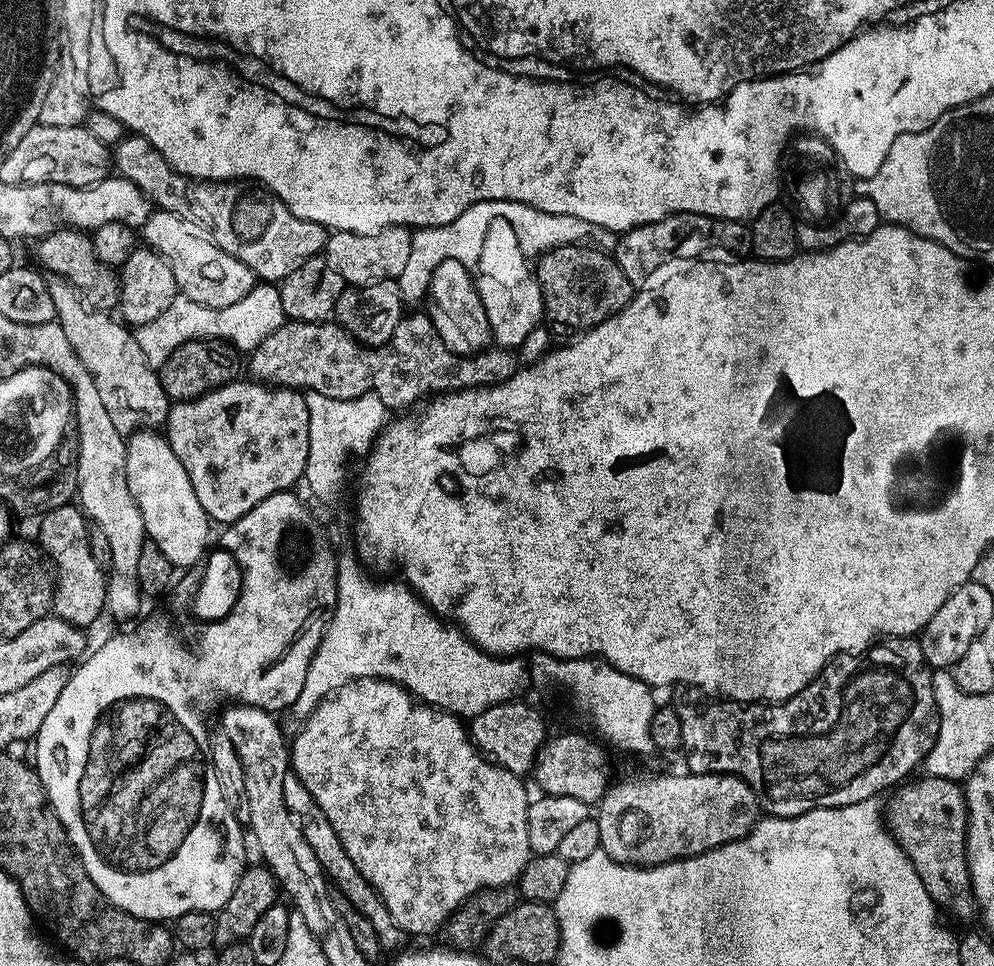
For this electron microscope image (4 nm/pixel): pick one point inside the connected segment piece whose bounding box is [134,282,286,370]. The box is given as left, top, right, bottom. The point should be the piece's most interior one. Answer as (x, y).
(251, 320)

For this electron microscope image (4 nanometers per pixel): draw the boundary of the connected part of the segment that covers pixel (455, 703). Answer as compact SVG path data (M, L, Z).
M341 555L336 565L336 608L328 619L318 650L306 670L306 682L302 682L302 691L292 703L290 715L296 722L307 720L308 715L326 697L354 680L389 680L401 684L417 700L461 718L477 716L482 714L482 710L490 710L490 706L517 699L521 695L520 691L529 687L530 672L526 664L524 668L523 659L501 658L483 652L459 627L449 626L437 616L407 583L396 579L375 584L364 573L365 565L353 556Z

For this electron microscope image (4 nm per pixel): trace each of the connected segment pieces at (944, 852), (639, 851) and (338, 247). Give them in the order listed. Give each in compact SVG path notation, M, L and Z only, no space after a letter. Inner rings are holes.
M925 775L923 779L913 779L911 782L897 787L891 793L892 801L886 804L886 827L898 842L898 846L902 846L906 858L910 858L914 870L918 870L918 878L922 878L922 886L926 886L937 909L944 911L945 908L950 915L957 916L960 920L968 920L971 916L973 919L977 915L977 911L976 899L972 896L972 883L966 858L968 807L964 801L964 789L957 781L947 780L945 776Z
M683 774L684 776L632 776L629 780L617 779L609 787L607 794L600 799L598 811L594 819L598 822L598 834L600 835L600 851L604 852L614 862L619 864L634 864L638 868L653 868L659 864L665 864L671 860L685 860L687 856L697 856L703 852L714 850L723 844L729 844L740 840L754 827L757 820L761 819L762 809L756 796L750 790L746 781L736 776L698 776L695 774Z
M399 226L381 228L379 232L367 234L333 231L322 255L324 261L344 279L345 285L359 286L372 284L376 280L396 280L410 258L411 245L412 232Z

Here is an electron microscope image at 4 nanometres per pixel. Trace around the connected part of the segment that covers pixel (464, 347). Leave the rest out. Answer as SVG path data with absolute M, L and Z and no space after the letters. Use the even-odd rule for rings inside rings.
M447 259L435 267L426 297L426 314L446 343L446 348L460 356L473 356L484 351L493 341L492 327L486 317L485 306L477 294L475 279L469 267L457 259Z

